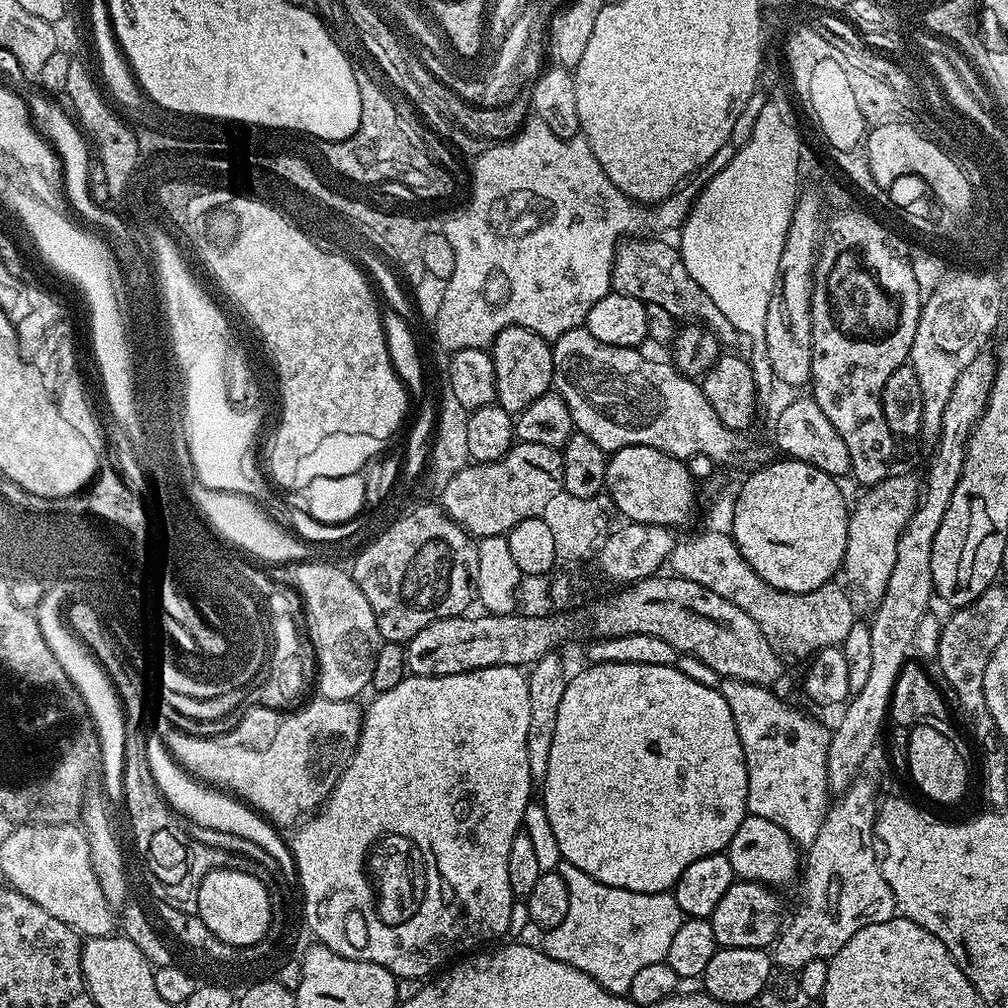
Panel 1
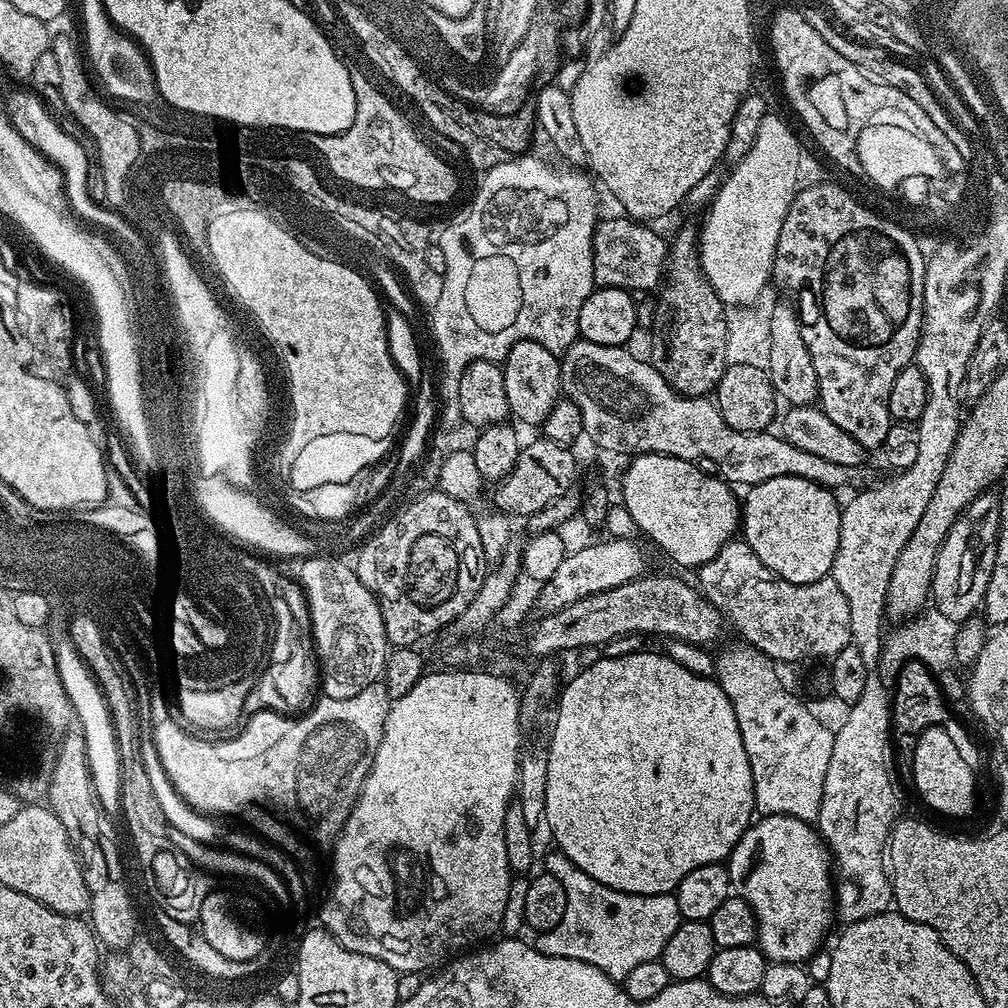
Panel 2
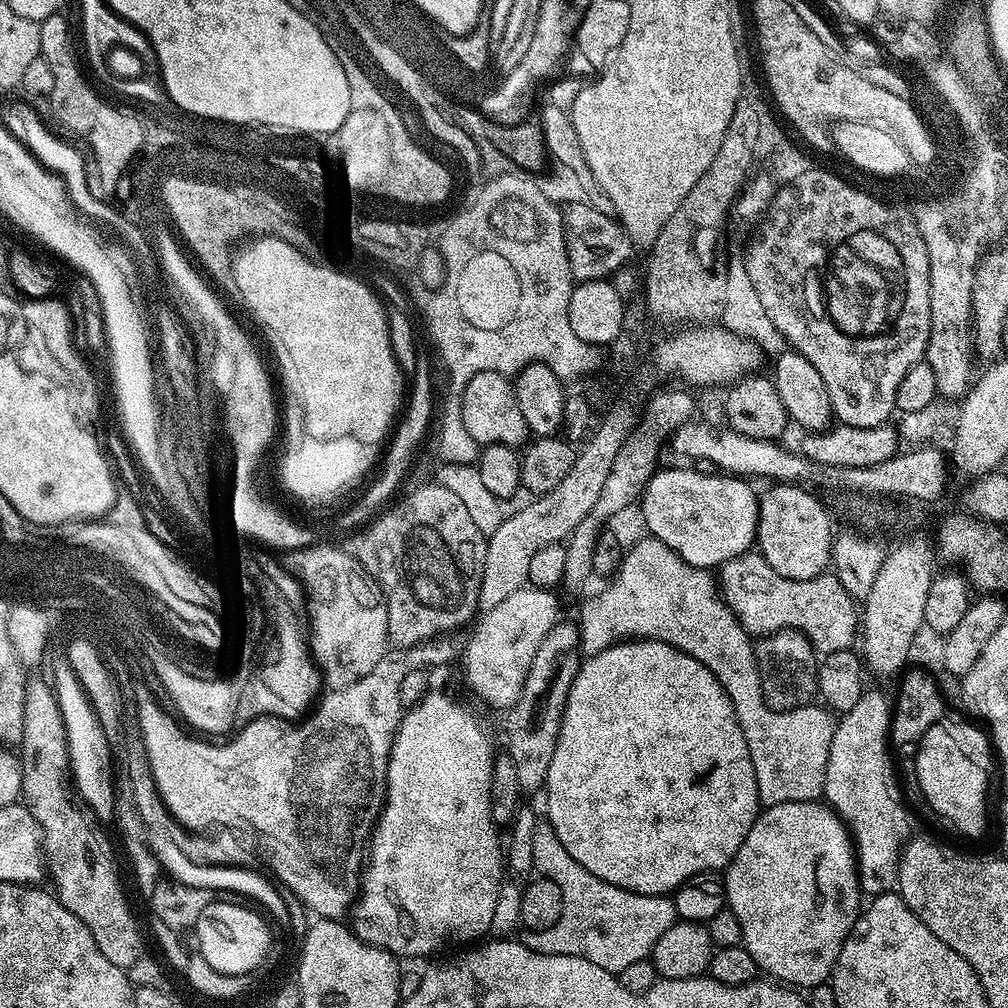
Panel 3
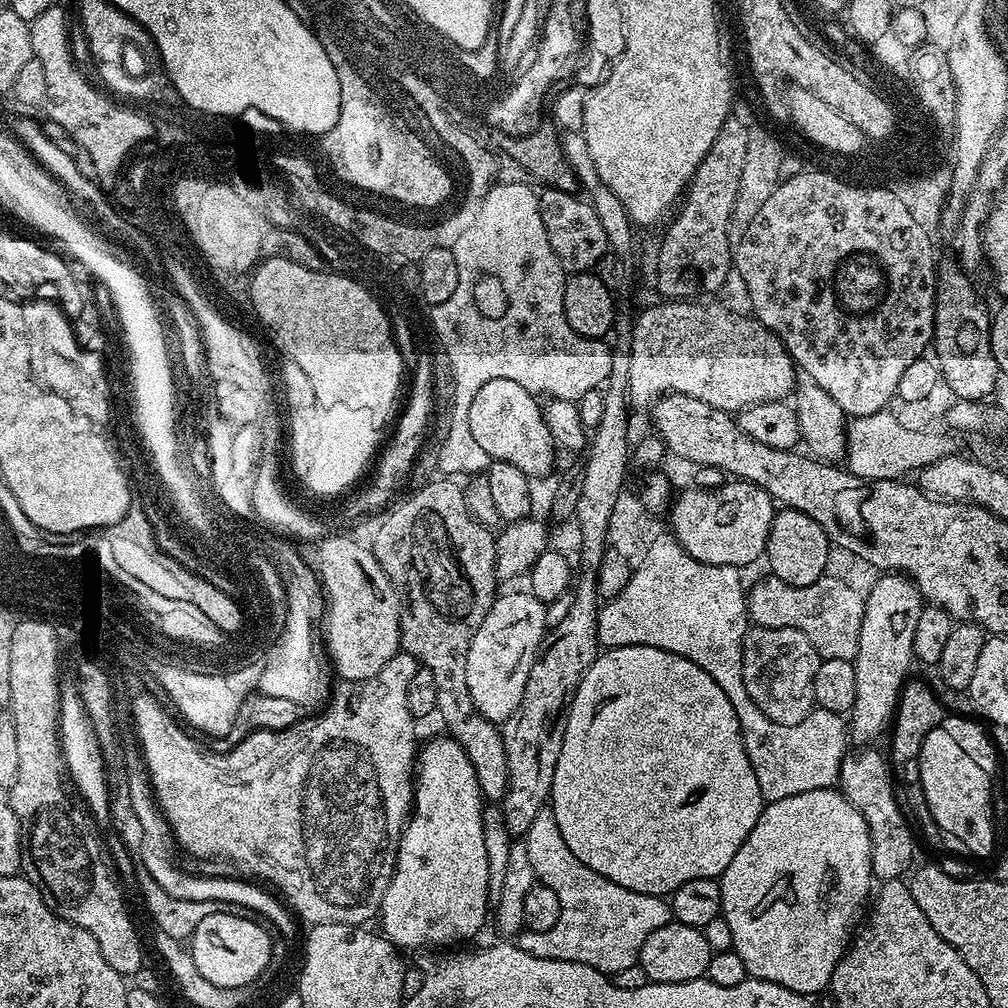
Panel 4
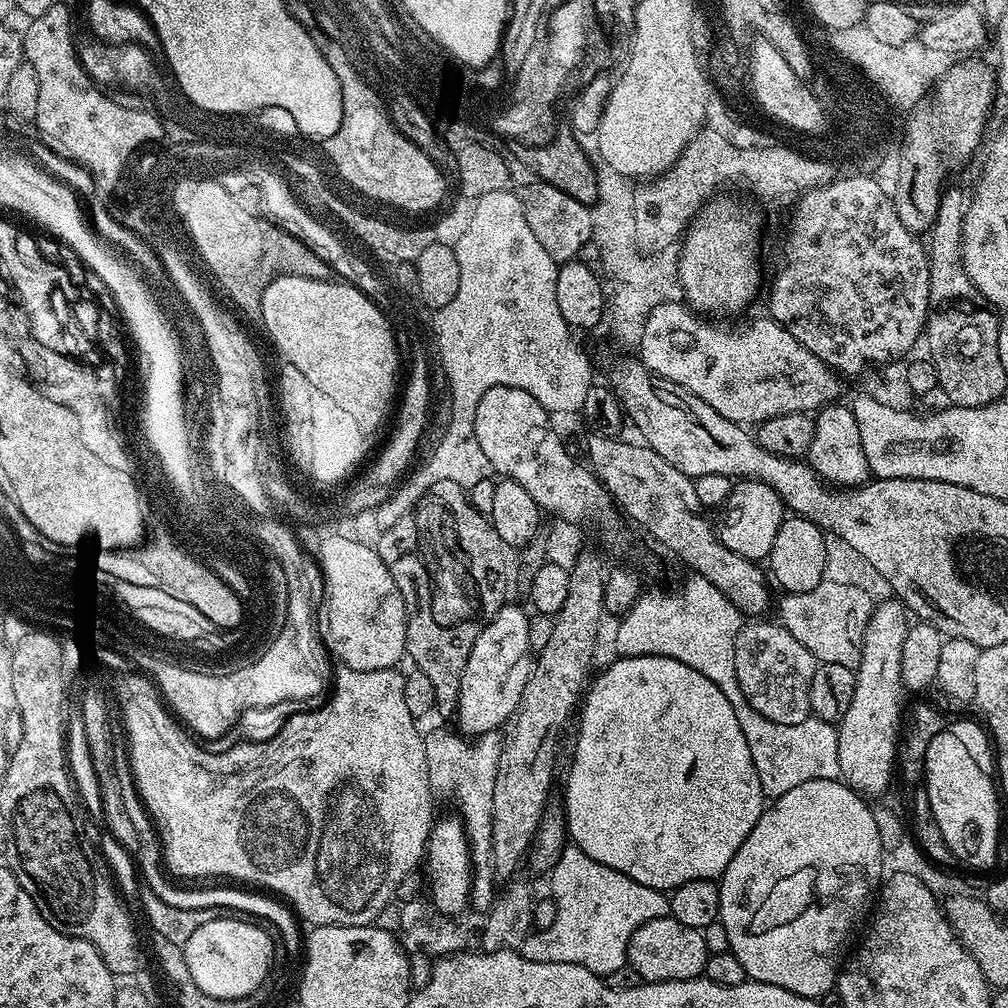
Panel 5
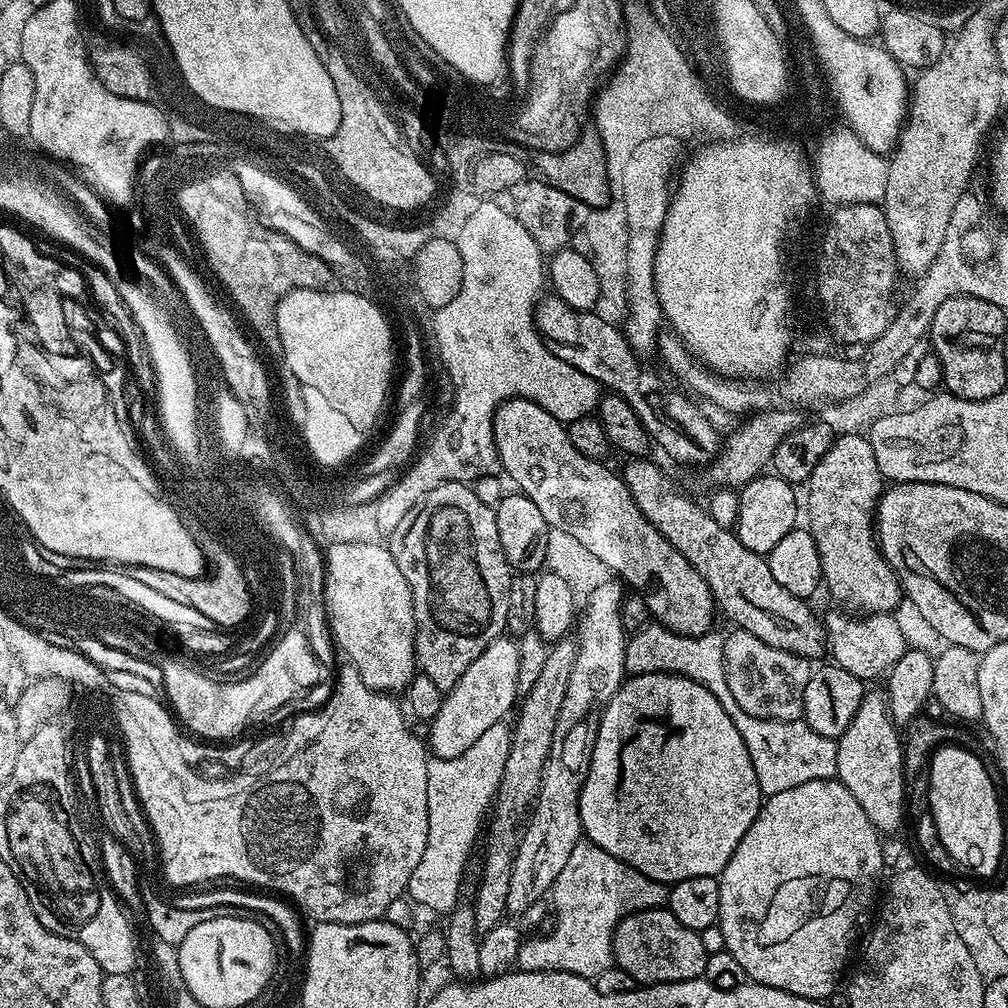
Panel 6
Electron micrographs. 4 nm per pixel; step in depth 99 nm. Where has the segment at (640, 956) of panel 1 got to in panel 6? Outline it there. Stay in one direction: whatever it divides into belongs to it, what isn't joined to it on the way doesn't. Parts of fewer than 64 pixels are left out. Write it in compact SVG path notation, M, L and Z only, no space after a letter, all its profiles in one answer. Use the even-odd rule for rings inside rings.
M582 838L574 846L566 867L554 882L550 901L556 907L556 928L540 940L525 939L514 964L522 972L569 972L595 981L602 970L613 967L612 935L624 916L667 905L669 885L646 878L626 862L603 852Z

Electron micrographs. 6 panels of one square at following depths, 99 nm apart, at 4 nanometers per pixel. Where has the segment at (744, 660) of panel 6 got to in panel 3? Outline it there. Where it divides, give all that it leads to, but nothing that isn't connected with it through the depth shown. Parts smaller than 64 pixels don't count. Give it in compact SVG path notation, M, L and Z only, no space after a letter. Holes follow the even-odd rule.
M784 629L761 637L755 643L756 657L760 665L760 684L764 701L774 710L788 712L811 703L816 691L818 654L803 632Z

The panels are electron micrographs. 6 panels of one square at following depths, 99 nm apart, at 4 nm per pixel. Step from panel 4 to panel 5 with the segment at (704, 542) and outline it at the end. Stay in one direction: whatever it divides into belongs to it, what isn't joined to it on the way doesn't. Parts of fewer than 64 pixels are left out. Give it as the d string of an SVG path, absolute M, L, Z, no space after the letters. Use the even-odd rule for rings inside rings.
M744 478L733 483L730 498L724 503L723 508L719 509L718 516L720 521L715 521L714 529L722 546L744 559L760 562L768 557L774 546L778 526L782 526L786 518L786 509L780 495L770 486L766 486L760 480Z

